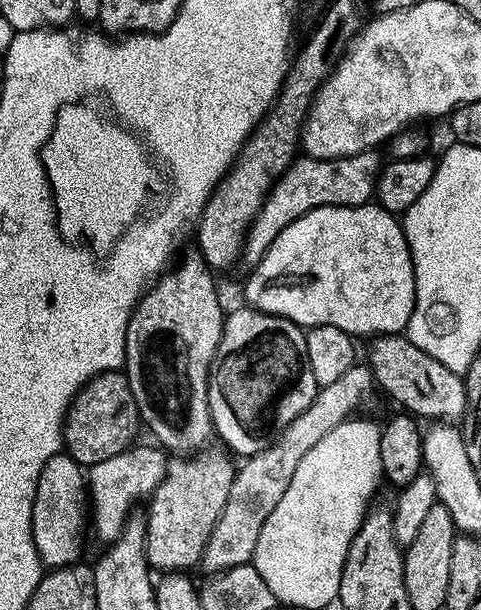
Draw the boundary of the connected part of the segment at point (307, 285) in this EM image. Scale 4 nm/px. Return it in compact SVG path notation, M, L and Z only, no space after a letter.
M379 204L327 206L326 208L318 208L317 210L306 212L306 216L294 220L294 224L290 224L286 228L282 228L282 232L278 232L274 244L270 244L270 248L264 253L260 263L251 267L250 273L252 275L249 276L248 283L244 286L244 298L248 301L245 303L253 310L261 310L267 314L285 318L301 328L333 326L334 328L342 328L342 332L353 336L359 336L359 334L368 334L367 336L399 334L407 331L408 321L414 312L414 304L416 303L416 273L412 267L412 253L404 235L404 227L397 215L391 214L389 210L385 210Z

